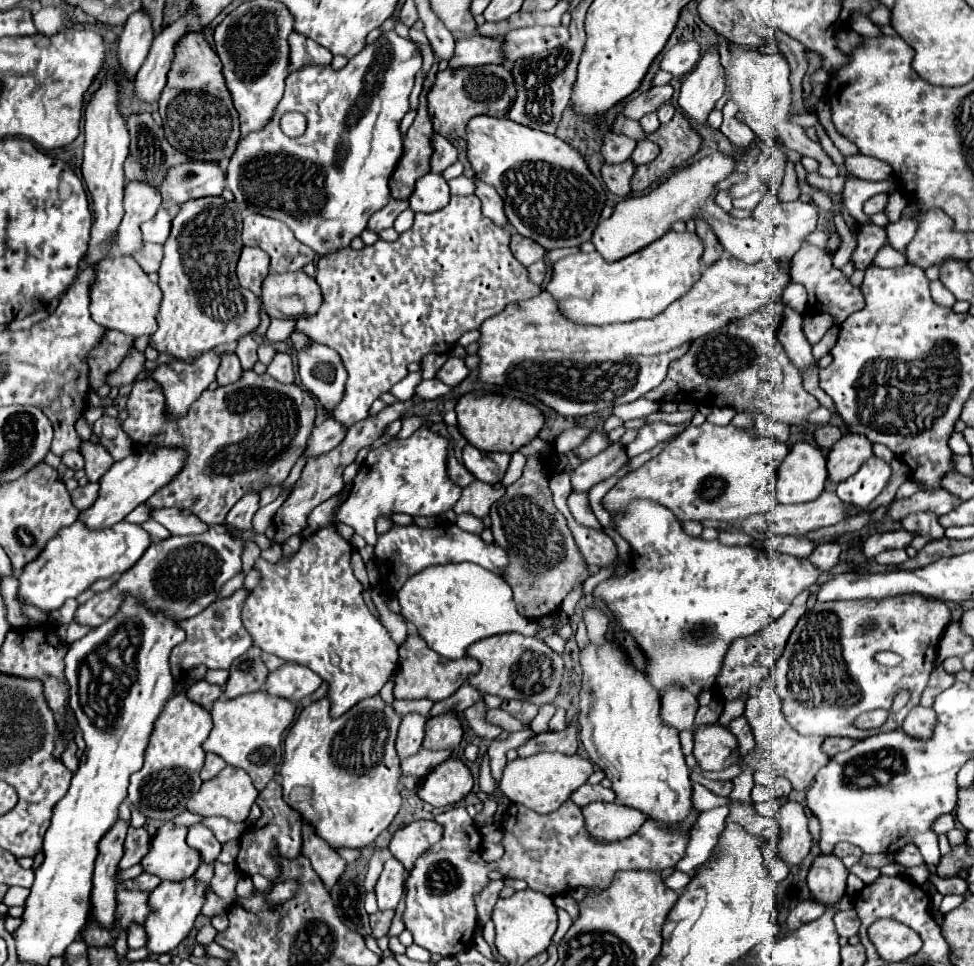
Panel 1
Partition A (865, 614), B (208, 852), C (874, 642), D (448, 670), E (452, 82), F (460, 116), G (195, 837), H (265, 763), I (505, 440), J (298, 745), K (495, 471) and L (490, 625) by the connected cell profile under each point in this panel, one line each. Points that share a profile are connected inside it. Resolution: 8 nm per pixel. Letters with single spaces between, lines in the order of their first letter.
A C
B G
D
E F
H
I
J
K
L

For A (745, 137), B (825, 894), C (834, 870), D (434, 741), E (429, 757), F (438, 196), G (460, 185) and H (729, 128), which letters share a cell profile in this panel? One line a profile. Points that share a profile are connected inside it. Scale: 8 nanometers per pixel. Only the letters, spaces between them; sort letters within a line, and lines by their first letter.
A H
B C
D
E
F
G

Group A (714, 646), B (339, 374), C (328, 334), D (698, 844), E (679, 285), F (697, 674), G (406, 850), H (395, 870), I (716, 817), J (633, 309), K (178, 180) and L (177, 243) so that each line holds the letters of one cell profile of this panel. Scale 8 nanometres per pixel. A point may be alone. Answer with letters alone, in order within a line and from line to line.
A F
B
C
D I
E J
G
H
K
L

